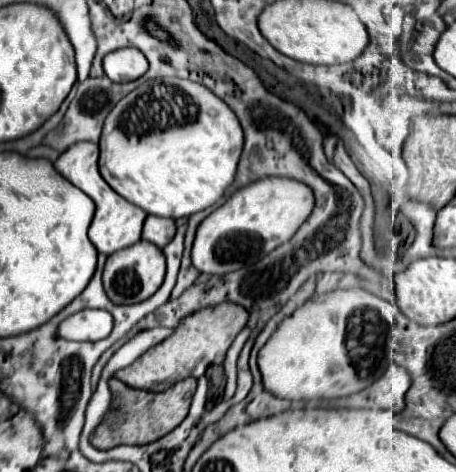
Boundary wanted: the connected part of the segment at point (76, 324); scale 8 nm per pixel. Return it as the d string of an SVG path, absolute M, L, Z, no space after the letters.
M82 310L66 318L58 332L66 340L102 340L112 332L114 318L106 310Z

